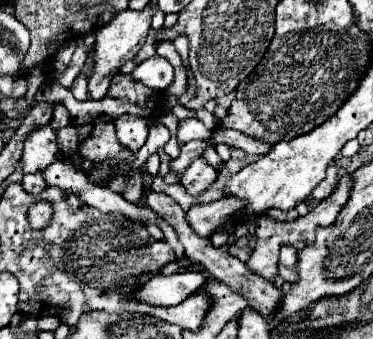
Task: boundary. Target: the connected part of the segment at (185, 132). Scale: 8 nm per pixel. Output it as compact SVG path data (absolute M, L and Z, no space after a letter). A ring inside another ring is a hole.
M189 118L178 123L177 140L187 143L196 139L210 139L211 131L197 118Z

